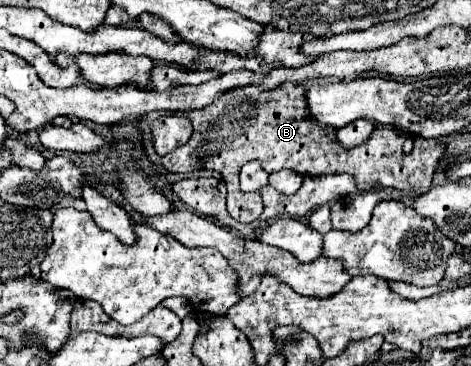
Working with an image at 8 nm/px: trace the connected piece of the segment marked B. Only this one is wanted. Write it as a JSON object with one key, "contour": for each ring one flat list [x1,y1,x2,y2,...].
{"contour":[[311,80,311,82,285,82,281,86,275,86,271,90,267,90,267,94,263,94,263,102,259,102,259,106,255,106,255,118,251,118,251,98,247,98,247,126,243,126,243,122,239,122,239,118,243,118,243,110,239,110,239,106,227,106,227,102,231,102,231,98,227,98,227,94,223,94,223,98,215,100,211,106,203,108,203,110,193,110,191,112,191,122,195,122,193,126,193,134,195,138,189,138,187,144,179,146,177,150,173,150,171,154,159,158,153,150,153,146,147,150,147,158,153,164,161,164,167,172,179,172,179,174,187,174,187,172,195,172,195,170,215,170,221,174,221,180,227,184,227,210,229,214,243,222,255,222,263,211,263,202,257,192,243,192,237,186,239,180,239,170,243,168,243,164,247,164,249,160,259,160,265,172,279,172,283,168,289,168,297,174,303,176,321,176,321,174,351,174,355,178,355,184,359,190,373,190,375,186,383,186,383,188,395,188,395,190,403,190,409,194,425,194,431,188,431,178,433,172,445,152,445,144,439,144,437,140,425,140,419,136,413,136,415,146,411,154,403,152,403,142,409,134,401,134,395,132,395,128,389,126,377,126,371,134,371,138,355,148,345,148,337,142,337,128,333,126,325,126,325,124,315,124,309,116,309,108,307,108,307,90,313,84,319,84,321,80]]}

